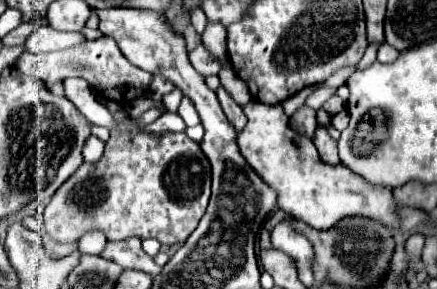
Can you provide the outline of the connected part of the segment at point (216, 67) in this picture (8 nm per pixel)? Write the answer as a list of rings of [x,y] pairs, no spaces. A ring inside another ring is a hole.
[[[199,45],[195,51],[191,51],[189,53],[189,59],[191,59],[191,63],[195,65],[195,69],[201,73],[201,75],[211,75],[211,73],[217,73],[217,71],[221,71],[221,65],[219,65],[219,61],[203,47],[203,45]]]

